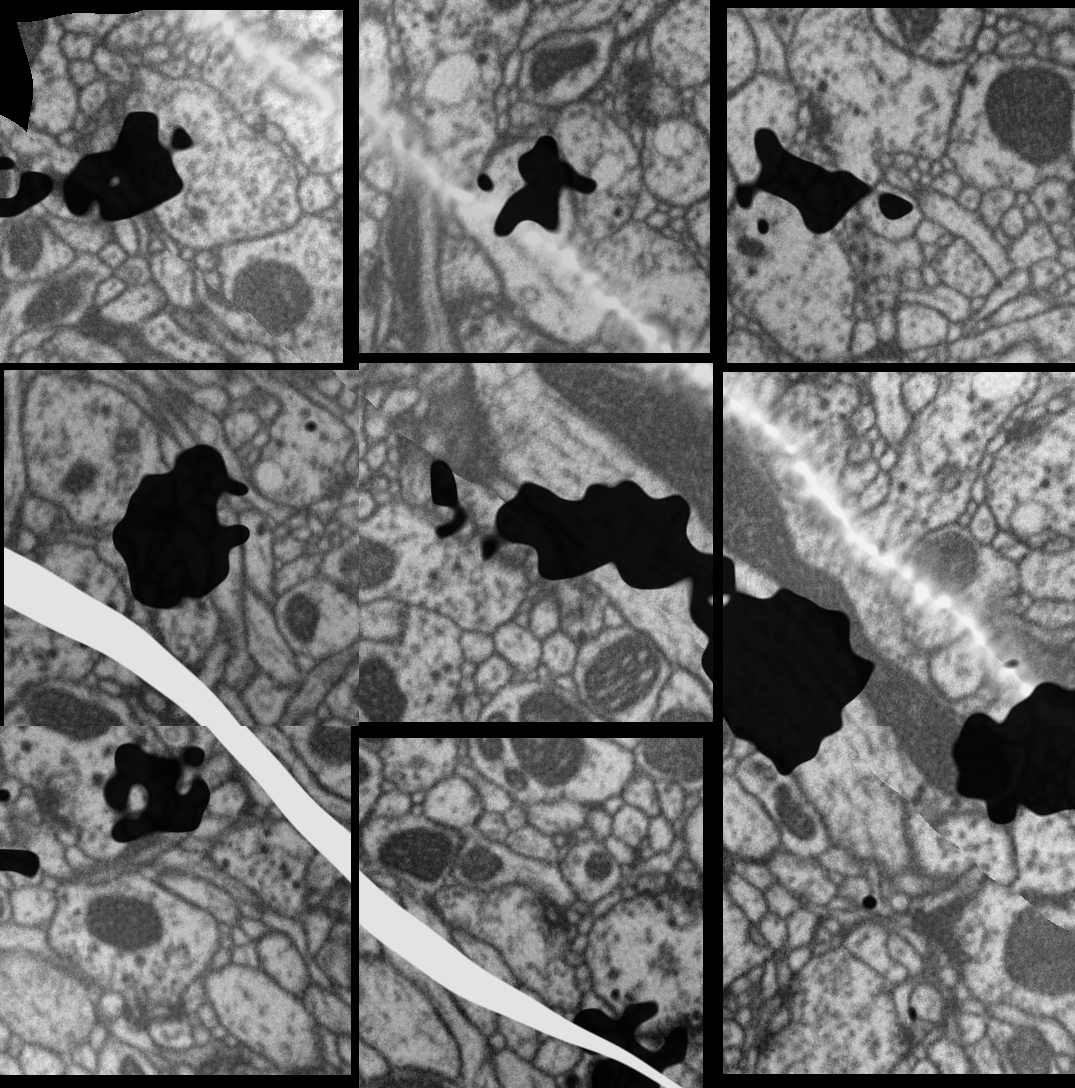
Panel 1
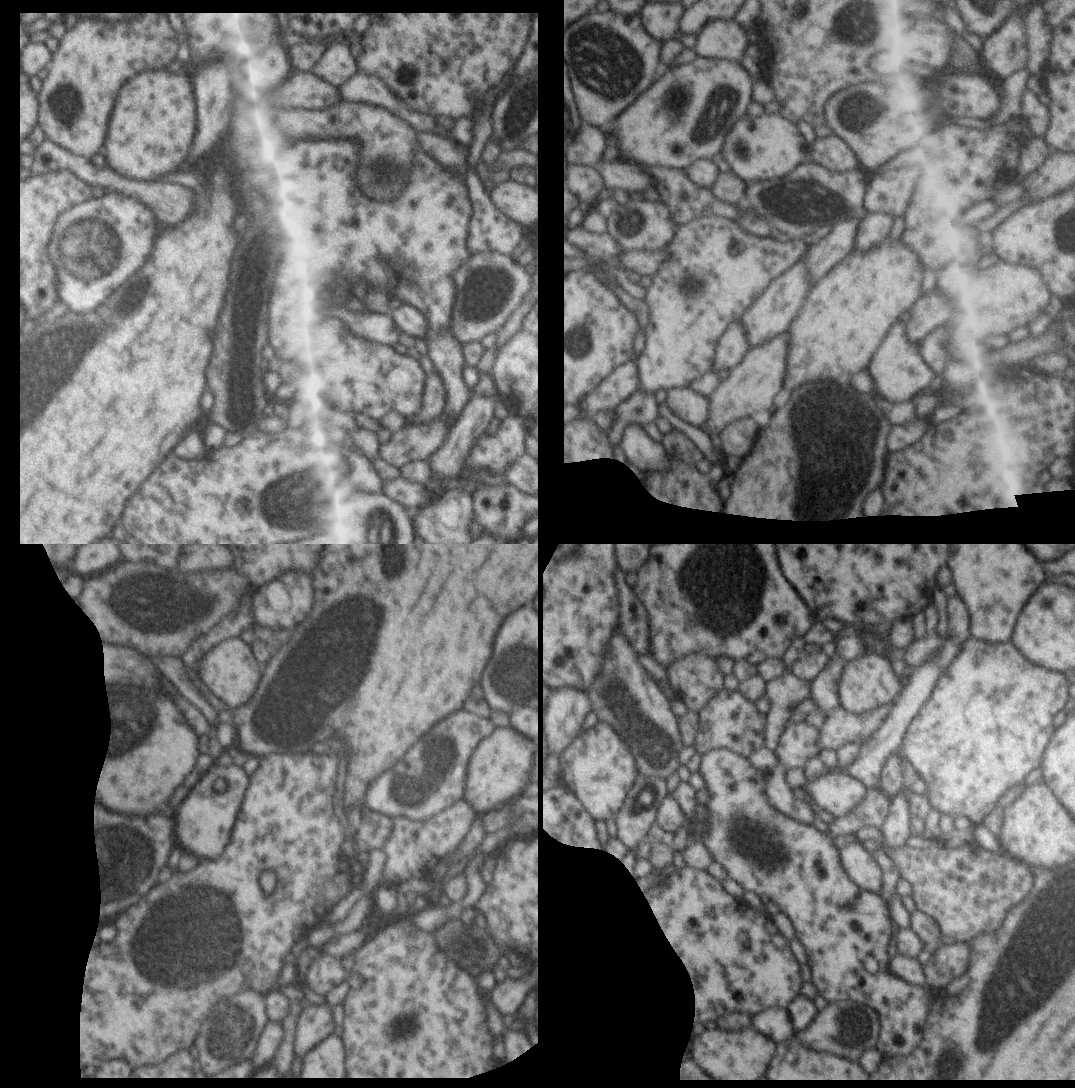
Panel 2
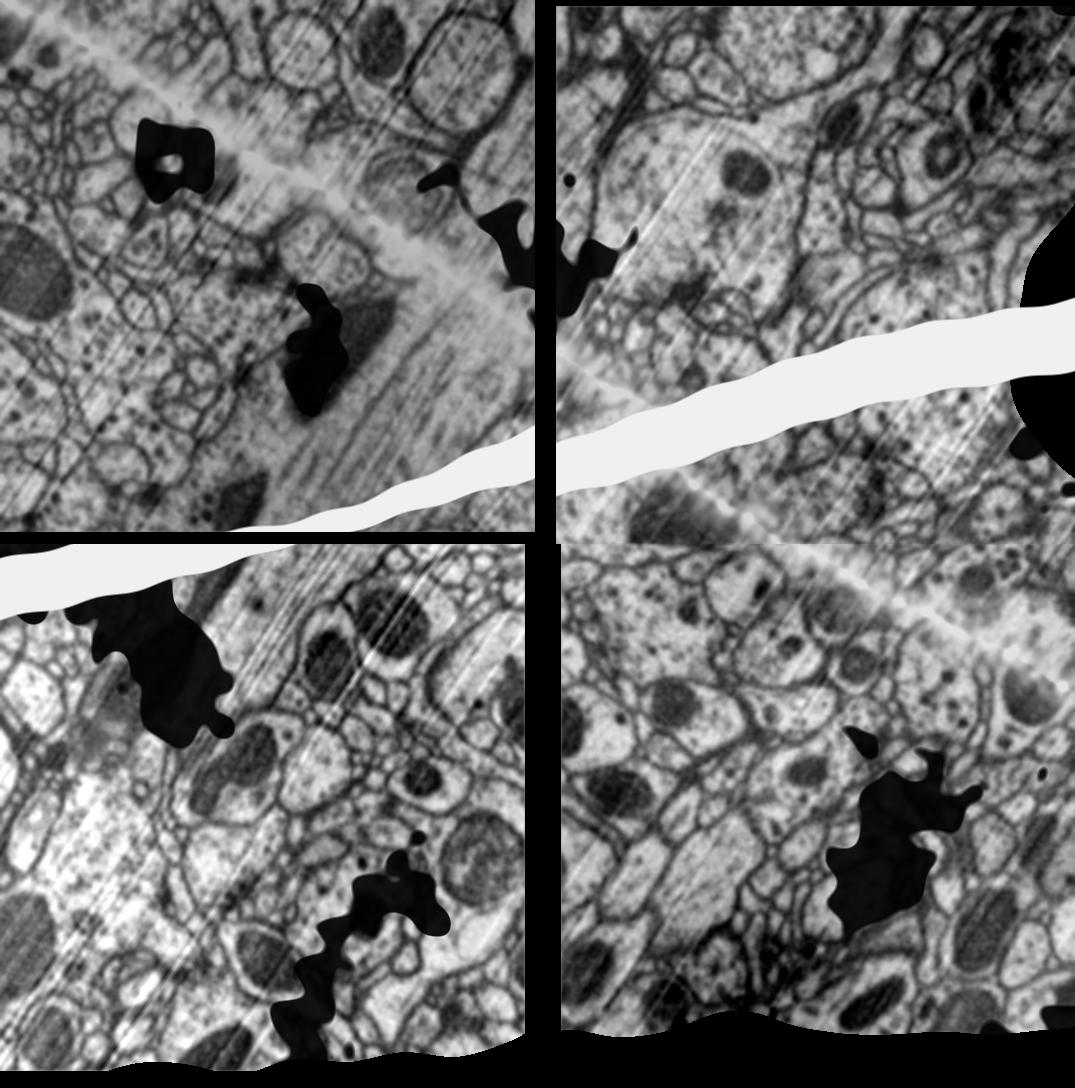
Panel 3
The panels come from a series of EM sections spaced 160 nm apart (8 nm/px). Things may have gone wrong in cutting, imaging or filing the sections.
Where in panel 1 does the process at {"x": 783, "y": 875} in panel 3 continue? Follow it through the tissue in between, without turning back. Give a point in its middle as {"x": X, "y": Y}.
{"x": 331, "y": 1014}

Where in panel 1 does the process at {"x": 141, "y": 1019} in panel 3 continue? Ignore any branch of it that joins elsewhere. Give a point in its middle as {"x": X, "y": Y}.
{"x": 953, "y": 1064}

